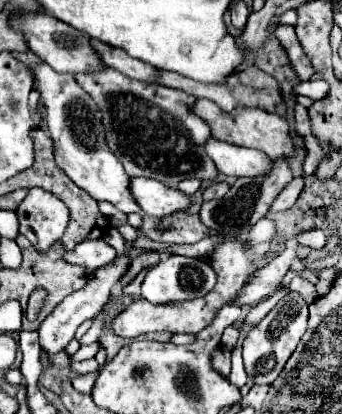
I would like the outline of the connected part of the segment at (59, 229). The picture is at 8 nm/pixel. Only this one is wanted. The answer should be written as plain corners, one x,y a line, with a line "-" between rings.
32,187
18,207
20,233
30,239
38,251
46,251
62,237
68,225
68,207
48,191

